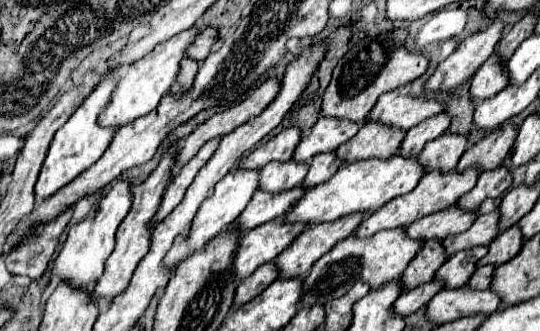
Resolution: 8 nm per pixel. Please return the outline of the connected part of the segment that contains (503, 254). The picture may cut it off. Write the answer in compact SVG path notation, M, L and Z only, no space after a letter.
M512 226L510 230L498 234L498 236L490 242L488 254L486 254L484 258L480 258L478 266L482 266L482 264L500 266L500 264L512 260L512 258L520 252L522 244L524 244L524 240L522 240L522 234L520 234L518 226Z

